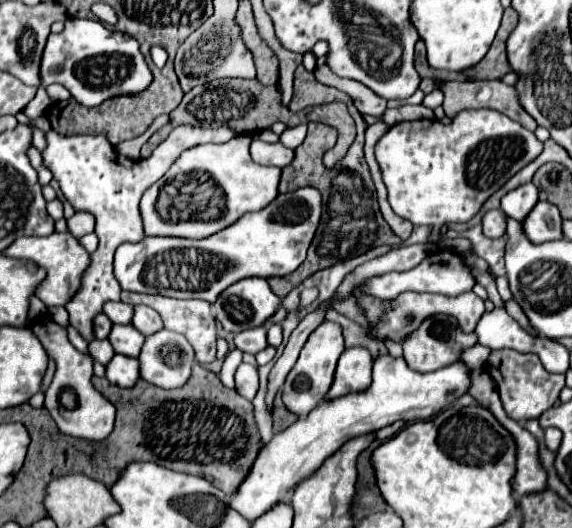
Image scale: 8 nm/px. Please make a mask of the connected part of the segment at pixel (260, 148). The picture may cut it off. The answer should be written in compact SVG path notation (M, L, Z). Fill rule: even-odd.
M253 138L251 142L251 156L255 162L263 164L263 166L277 166L277 168L285 168L287 164L293 162L295 152L287 146L283 146L281 142L277 144L267 144L261 142L257 138Z

